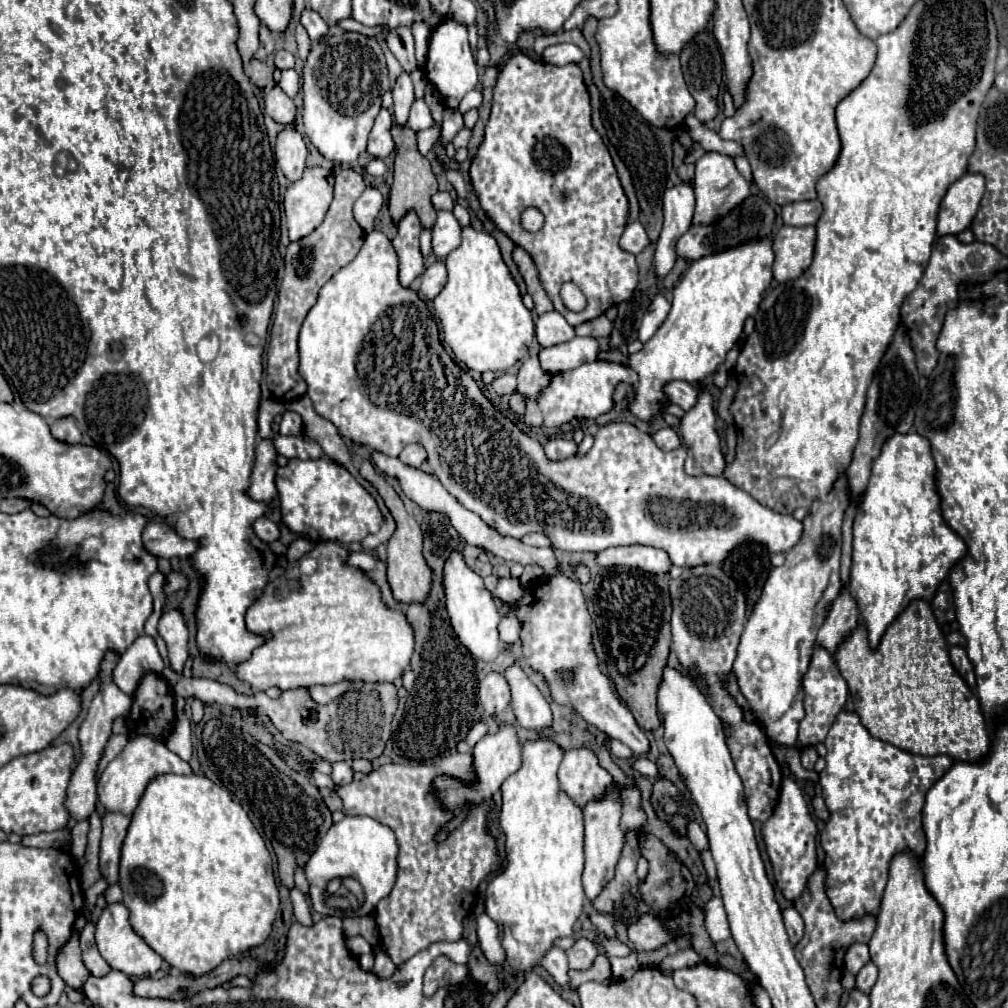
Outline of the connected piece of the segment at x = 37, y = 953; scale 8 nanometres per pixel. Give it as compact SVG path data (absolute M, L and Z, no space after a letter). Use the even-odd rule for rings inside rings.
M37 931L33 939L33 957L39 964L45 963L48 955L48 941L42 931Z

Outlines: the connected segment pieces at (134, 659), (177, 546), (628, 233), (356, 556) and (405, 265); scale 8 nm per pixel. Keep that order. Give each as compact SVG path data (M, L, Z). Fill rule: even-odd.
M139 635L133 641L133 645L121 655L119 665L115 667L113 679L123 693L133 695L137 685L147 673L159 675L161 671L163 671L163 659L157 651L155 637Z
M151 521L143 531L143 545L157 557L189 557L199 549L199 541L181 537L175 529L161 521Z
M639 221L629 223L629 225L625 227L625 233L623 233L619 245L621 245L623 251L633 253L633 255L637 255L643 247L649 245L649 237L647 237L647 233L639 233Z
M349 551L347 565L349 565L349 567L355 567L355 569L369 571L369 569L375 567L375 559L373 559L367 551Z
M407 211L407 215L399 219L397 233L391 239L399 255L399 281L403 287L409 287L413 279L425 271L425 257L419 249L419 233L421 233L421 221L417 213Z

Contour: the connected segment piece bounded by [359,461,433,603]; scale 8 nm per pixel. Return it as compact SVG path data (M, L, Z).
M365 461L359 471L361 471L361 477L367 479L377 489L377 493L383 497L387 509L391 511L391 515L397 523L397 529L387 543L387 555L389 555L389 559L387 559L387 581L391 585L393 597L395 597L397 603L425 603L429 599L429 591L431 591L431 585L433 585L433 571L429 569L429 565L427 565L427 561L423 559L423 553L421 553L421 547L423 547L421 527L405 511L405 505L399 499L399 495L395 493L395 489L383 479L383 475L379 475L373 469L373 465L369 461Z

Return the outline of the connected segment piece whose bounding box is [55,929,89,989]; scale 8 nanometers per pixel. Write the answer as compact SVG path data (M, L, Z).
M73 929L71 937L61 945L57 953L57 973L59 977L73 989L79 989L83 983L83 977L87 977L87 967L81 959L81 947L79 947L79 933Z

